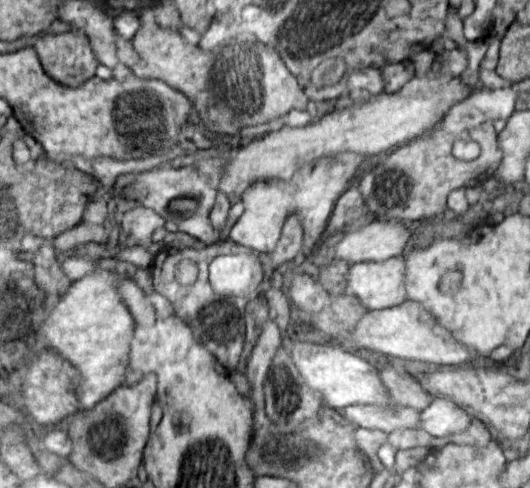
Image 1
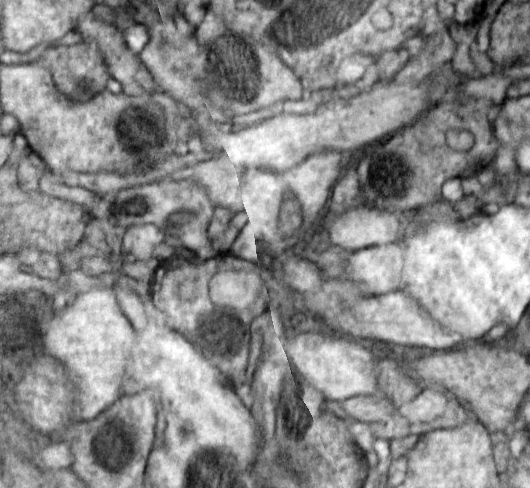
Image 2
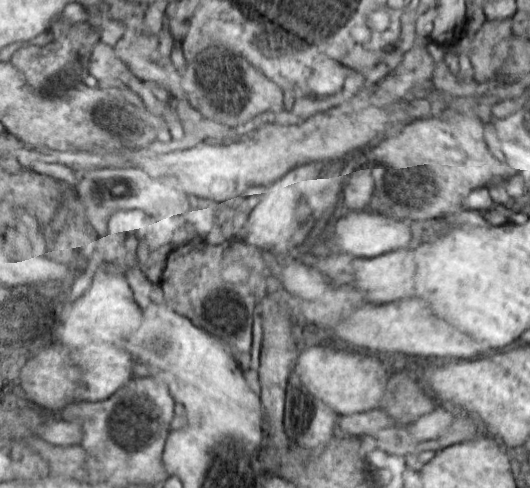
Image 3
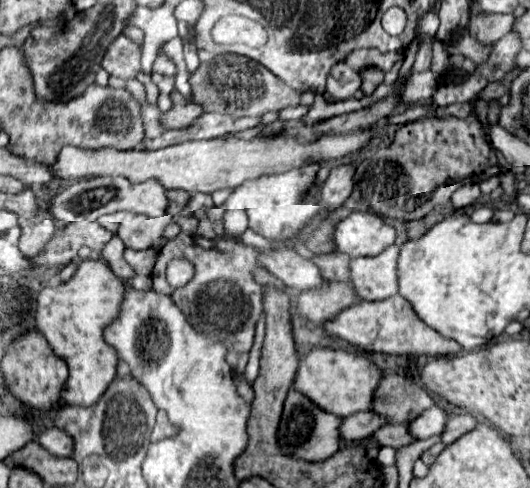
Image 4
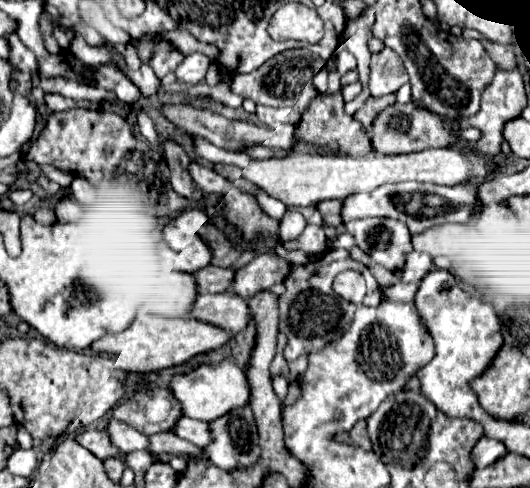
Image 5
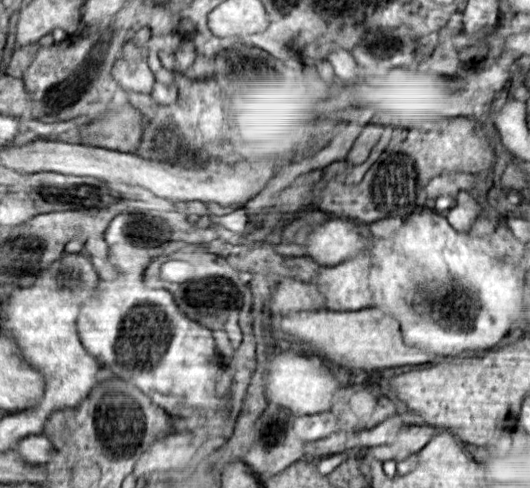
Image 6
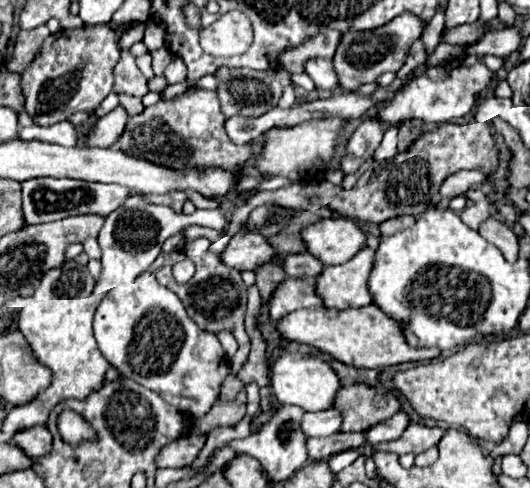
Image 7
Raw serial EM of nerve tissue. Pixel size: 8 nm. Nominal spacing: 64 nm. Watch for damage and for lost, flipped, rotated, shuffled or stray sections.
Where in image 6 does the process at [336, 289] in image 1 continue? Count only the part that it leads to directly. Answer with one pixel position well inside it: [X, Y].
[303, 269]

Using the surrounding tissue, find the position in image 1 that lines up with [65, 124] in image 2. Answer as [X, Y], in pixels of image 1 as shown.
[56, 108]

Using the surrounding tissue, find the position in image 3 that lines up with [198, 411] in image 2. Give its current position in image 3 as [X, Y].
[212, 394]

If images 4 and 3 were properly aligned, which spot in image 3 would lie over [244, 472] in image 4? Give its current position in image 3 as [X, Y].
[259, 465]

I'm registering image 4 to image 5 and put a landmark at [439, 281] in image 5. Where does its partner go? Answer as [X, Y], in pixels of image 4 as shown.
[90, 266]

